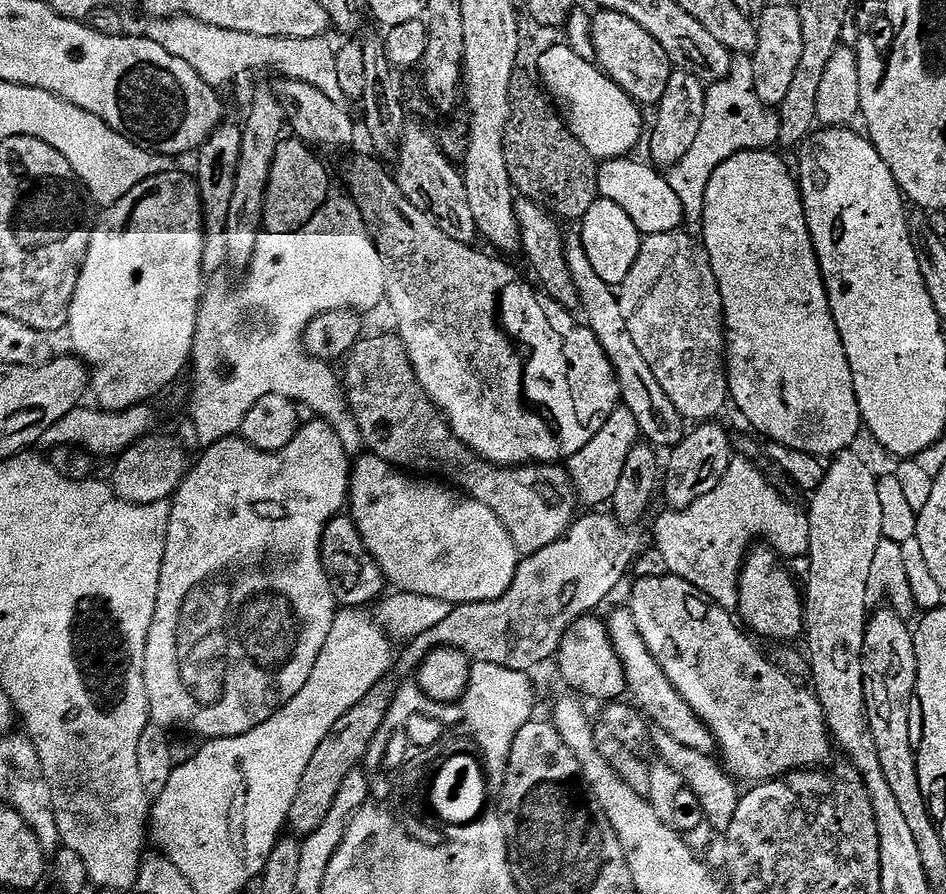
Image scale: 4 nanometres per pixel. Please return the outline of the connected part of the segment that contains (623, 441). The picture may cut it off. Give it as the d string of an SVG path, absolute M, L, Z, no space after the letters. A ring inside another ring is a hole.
M621 406L613 412L604 429L595 436L578 454L574 454L568 461L566 467L569 476L572 478L572 484L576 488L577 497L584 500L588 506L604 506L611 501L618 490L618 482L624 473L627 458L632 449L636 447L641 439L640 427L638 422L629 414L628 409Z

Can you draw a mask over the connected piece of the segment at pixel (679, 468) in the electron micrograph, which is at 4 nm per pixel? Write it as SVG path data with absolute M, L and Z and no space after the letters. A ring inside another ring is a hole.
M702 422L685 435L678 447L669 451L666 476L662 478L662 496L665 496L669 509L684 511L706 494L710 494L720 485L729 462L734 458L734 446L730 444L727 432L718 422Z

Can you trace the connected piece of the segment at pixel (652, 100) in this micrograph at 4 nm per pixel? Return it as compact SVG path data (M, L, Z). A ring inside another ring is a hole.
M600 10L592 20L592 48L596 51L594 60L604 75L610 77L617 86L626 90L630 98L641 106L659 105L662 94L666 94L666 86L670 86L670 78L674 65L658 46L658 42L638 22L626 18L624 14Z

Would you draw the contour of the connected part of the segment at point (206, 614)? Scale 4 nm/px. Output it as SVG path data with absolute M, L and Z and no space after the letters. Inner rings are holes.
M313 419L313 424L305 423L300 431L280 452L263 452L249 444L243 438L229 438L220 440L217 444L207 445L203 449L204 457L200 461L191 465L190 471L185 475L183 483L177 490L174 499L171 501L172 513L168 523L168 541L166 542L166 554L164 555L164 565L162 566L162 578L160 579L160 589L158 590L158 606L154 614L154 622L150 626L150 638L146 646L146 694L148 695L148 715L151 723L160 724L167 730L174 728L185 728L188 732L193 732L196 736L204 736L208 740L221 740L231 736L241 736L266 722L279 708L289 704L298 694L297 688L216 688L222 680L232 680L232 666L244 664L244 658L252 660L262 654L264 656L264 668L284 664L292 652L296 652L296 646L304 648L312 644L312 660L318 662L318 654L322 654L322 646L326 646L326 638L330 638L332 623L338 611L336 595L332 592L332 583L328 580L328 575L324 569L324 563L320 557L320 547L324 537L324 528L332 519L341 515L343 506L350 496L350 457L342 446L338 434L334 429L325 424L323 420ZM186 622L200 622L198 626L198 636L210 636L210 680L204 680L202 684L194 688L182 688L178 680L166 680L166 676L176 676L168 672L182 672L182 670L170 670L170 668L180 668L180 666L168 666L176 664L180 660L178 642L186 636L186 630L180 632L182 624Z

